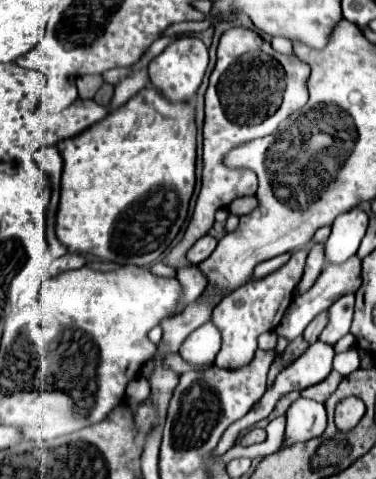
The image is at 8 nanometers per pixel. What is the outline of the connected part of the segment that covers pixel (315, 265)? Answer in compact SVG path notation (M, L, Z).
M311 245L309 249L309 257L307 257L307 265L305 265L305 273L303 273L303 279L299 281L297 285L297 295L303 295L305 291L309 291L313 287L313 283L317 281L317 277L321 275L325 267L325 261L323 261L323 245Z

